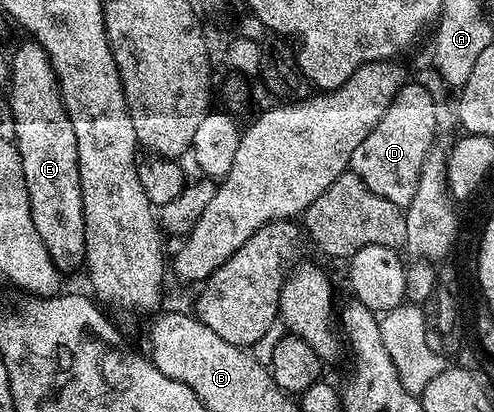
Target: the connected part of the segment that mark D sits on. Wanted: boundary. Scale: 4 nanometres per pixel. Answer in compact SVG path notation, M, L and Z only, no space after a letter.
M412 80L406 81L402 85L401 91L393 97L393 102L383 112L383 116L379 120L379 124L375 124L375 128L363 140L363 144L359 144L359 148L355 148L355 152L349 161L352 173L359 176L359 180L363 180L363 184L367 184L367 188L371 188L371 192L375 192L375 196L383 196L383 200L391 200L391 204L400 206L402 208L411 204L411 196L415 196L415 188L419 184L419 174L423 168L423 162L427 160L427 156L434 149L433 146L433 133L437 130L437 102L433 99L433 94L425 86L420 86L417 82Z

